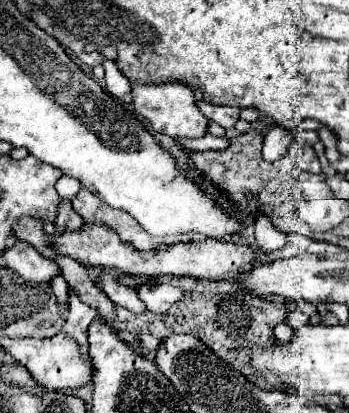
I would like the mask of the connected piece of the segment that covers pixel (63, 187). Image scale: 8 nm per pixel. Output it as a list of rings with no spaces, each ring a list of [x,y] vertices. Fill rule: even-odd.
[[[62,175],[62,179],[60,179],[58,185],[56,185],[56,191],[58,191],[60,197],[68,197],[68,199],[72,199],[72,197],[80,191],[80,183],[78,183],[76,179],[68,177],[68,175]]]

